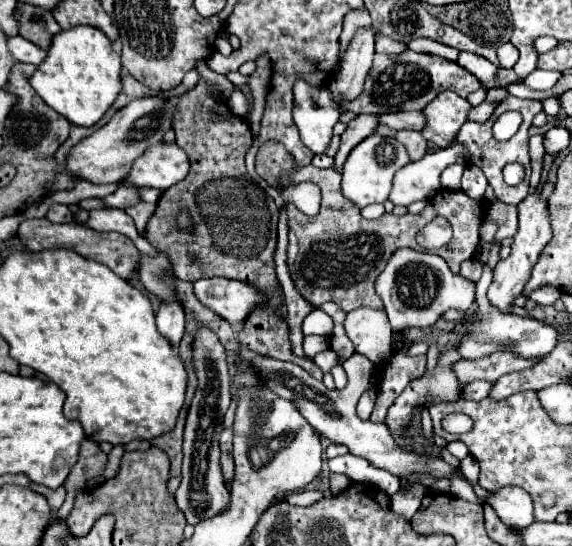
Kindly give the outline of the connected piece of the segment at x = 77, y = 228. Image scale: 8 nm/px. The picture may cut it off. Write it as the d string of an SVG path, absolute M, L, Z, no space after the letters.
M47 217L43 219L25 219L19 225L19 239L23 241L23 245L27 245L27 249L31 251L41 251L41 249L57 249L57 247L65 247L65 249L73 249L75 253L99 261L103 265L107 265L113 273L117 273L123 279L129 279L129 275L135 271L135 261L139 259L139 251L133 245L133 241L127 235L121 233L97 233L85 225L77 225L77 223L69 223L69 225L61 225L61 223L51 223Z

